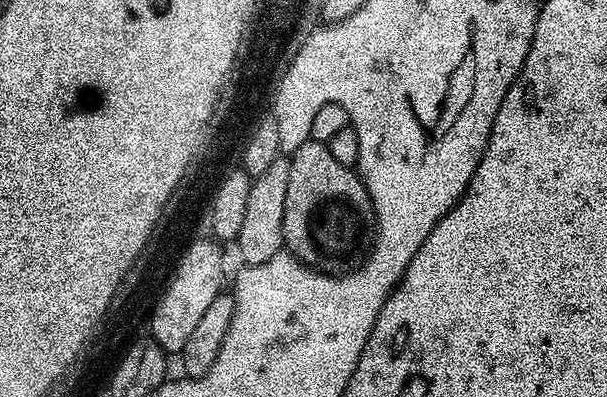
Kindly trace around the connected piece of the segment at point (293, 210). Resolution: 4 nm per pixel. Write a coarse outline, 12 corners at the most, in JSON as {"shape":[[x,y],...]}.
{"shape":[[325,142],[289,155],[285,249],[328,274],[376,230],[357,169]]}

